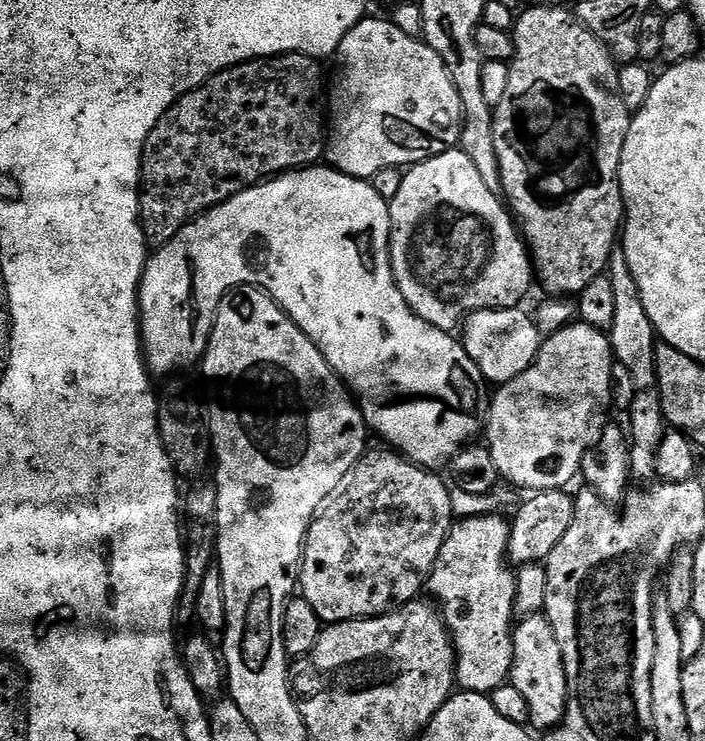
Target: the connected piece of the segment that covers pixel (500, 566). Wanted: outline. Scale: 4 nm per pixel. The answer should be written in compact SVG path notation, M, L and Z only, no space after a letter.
M493 514L490 516L470 516L467 518L460 518L453 523L452 528L448 532L448 537L446 538L446 542L442 542L442 554L438 554L438 562L434 562L434 570L430 574L430 578L428 579L426 588L430 593L432 591L431 599L435 601L438 605L441 616L444 617L444 624L448 627L448 633L452 635L452 644L456 648L456 682L457 685L463 691L466 692L482 692L485 694L491 694L493 690L495 690L498 686L502 686L503 684L509 683L511 674L512 674L512 659L514 658L514 646L512 645L512 629L514 627L514 617L516 616L516 574L513 568L513 565L510 563L508 558L508 543L510 542L510 534L512 533L509 521L507 519L503 520L503 515Z

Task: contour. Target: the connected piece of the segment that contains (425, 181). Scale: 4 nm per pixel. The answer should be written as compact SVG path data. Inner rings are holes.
M449 150L411 165L404 172L402 186L388 205L390 210L390 258L402 298L430 326L452 332L472 312L487 308L514 308L523 305L524 295L534 288L532 258L518 231L517 221L505 201L482 182L478 169L466 154Z

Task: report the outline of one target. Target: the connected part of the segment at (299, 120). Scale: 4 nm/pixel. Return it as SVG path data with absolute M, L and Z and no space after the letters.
M285 52L283 56L270 56L262 60L248 60L245 64L235 64L233 68L227 68L217 76L211 76L201 88L195 88L194 91L178 98L178 102L174 102L170 110L166 110L166 114L158 118L154 130L150 130L146 138L144 153L140 159L140 225L149 249L155 250L170 242L170 238L174 238L174 234L178 234L178 230L185 228L191 220L201 216L203 212L208 212L214 206L226 202L234 194L252 188L256 184L262 184L282 172L319 165L325 159L326 76L324 80L324 72L320 69L320 64L321 61L317 57L305 56L302 52Z

